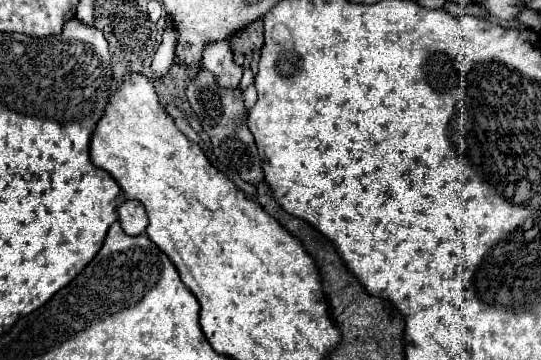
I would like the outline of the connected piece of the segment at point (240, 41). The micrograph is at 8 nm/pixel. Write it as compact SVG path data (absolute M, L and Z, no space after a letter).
M262 19L246 25L242 33L234 33L230 37L230 47L238 53L248 53L248 51L260 51L264 45L264 33L262 33Z

